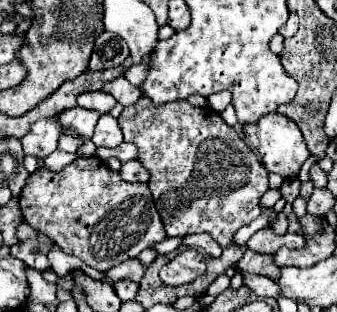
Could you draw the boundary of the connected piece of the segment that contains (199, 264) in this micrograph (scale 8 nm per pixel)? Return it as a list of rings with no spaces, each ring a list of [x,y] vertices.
[[[186,249],[160,269],[160,279],[168,285],[192,283],[206,271],[206,259],[196,249]]]

